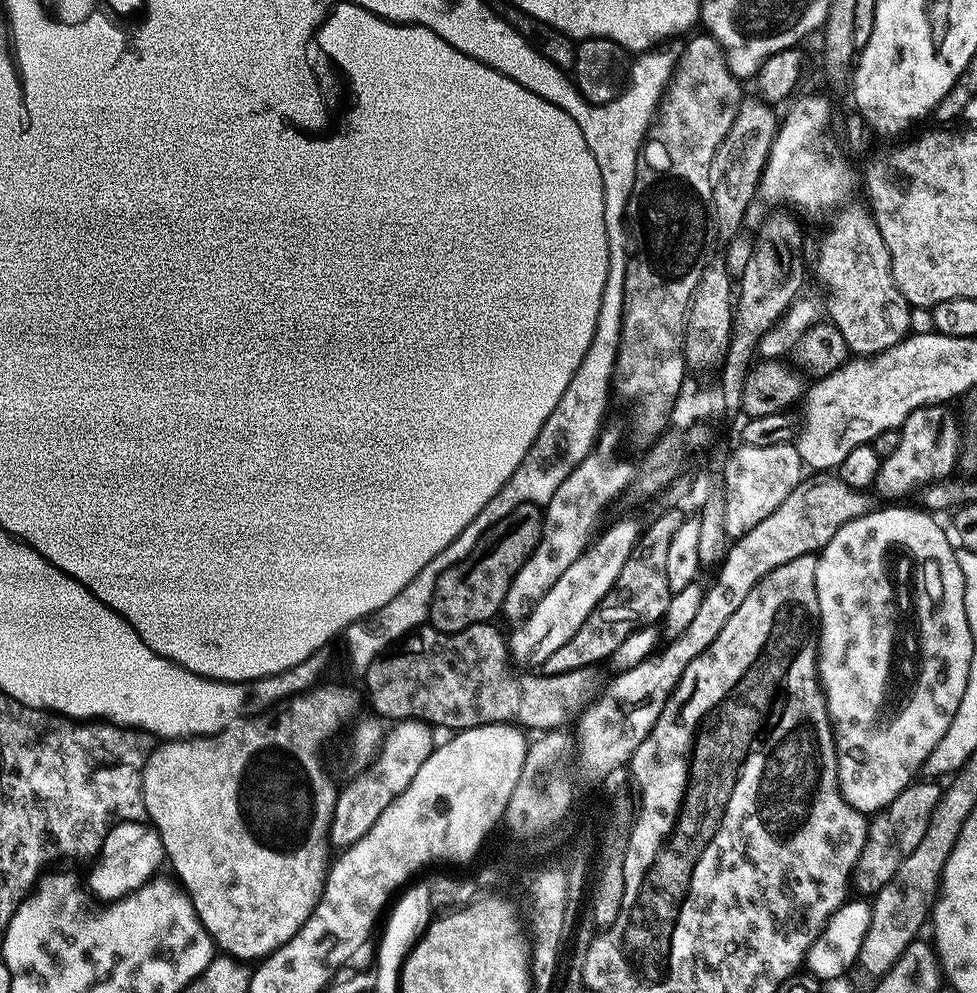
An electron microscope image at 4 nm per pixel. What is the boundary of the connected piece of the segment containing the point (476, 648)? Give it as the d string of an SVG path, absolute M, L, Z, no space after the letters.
M492 622L475 623L465 630L456 632L442 632L433 628L430 624L417 628L406 640L408 649L387 653L380 656L364 670L366 676L366 688L373 708L390 722L418 719L433 727L448 730L452 724L456 724L456 708L448 708L450 704L458 702L458 724L474 722L474 710L470 708L472 702L486 678L496 678L502 670L502 658L509 652L505 633L502 634Z

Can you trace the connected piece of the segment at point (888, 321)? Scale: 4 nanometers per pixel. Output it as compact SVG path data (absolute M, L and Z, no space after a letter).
M863 203L847 204L831 217L832 225L820 240L816 272L828 295L827 319L841 331L849 353L874 356L909 335L914 312L894 282L890 254L886 242L882 242L878 222Z

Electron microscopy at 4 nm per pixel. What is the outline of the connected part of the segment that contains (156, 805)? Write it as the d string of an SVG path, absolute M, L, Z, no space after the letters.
M324 682L324 692L315 692L313 687L309 688L306 692L301 692L299 696L291 696L289 700L285 700L276 705L275 708L270 708L266 712L259 712L257 716L247 715L241 719L235 720L230 726L226 726L226 730L222 730L217 736L190 736L182 740L170 740L165 739L156 749L149 751L144 763L144 805L148 811L147 819L150 822L151 827L159 833L162 840L162 846L164 847L164 854L167 863L172 863L172 868L175 879L179 881L188 897L192 899L192 905L196 912L200 915L200 920L204 923L204 929L211 934L215 947L219 949L221 953L227 954L241 962L259 962L264 959L265 956L271 956L277 948L281 948L286 942L290 942L290 938L294 938L294 934L298 934L298 930L306 922L306 918L312 916L312 912L316 909L316 903L319 902L321 894L324 892L324 879L328 876L328 870L330 867L330 841L328 839L328 831L332 828L332 815L336 809L336 798L338 795L338 784L332 781L332 776L328 773L328 768L324 765L324 743L327 742L331 736L336 736L340 732L340 727L343 724L348 724L356 716L356 711L360 711L362 708L362 700L352 700L352 690L350 692L344 692L344 684L341 688L329 688L327 683Z

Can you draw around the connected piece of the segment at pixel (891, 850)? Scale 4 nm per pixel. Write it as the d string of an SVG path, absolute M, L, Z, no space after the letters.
M920 783L909 784L902 794L898 794L898 798L894 798L894 802L869 819L866 842L851 879L861 897L875 897L877 892L893 883L904 859L916 849L918 842L922 842L922 834L926 834L926 826L930 826L930 818L934 814L934 806L938 806L942 788L941 785Z

